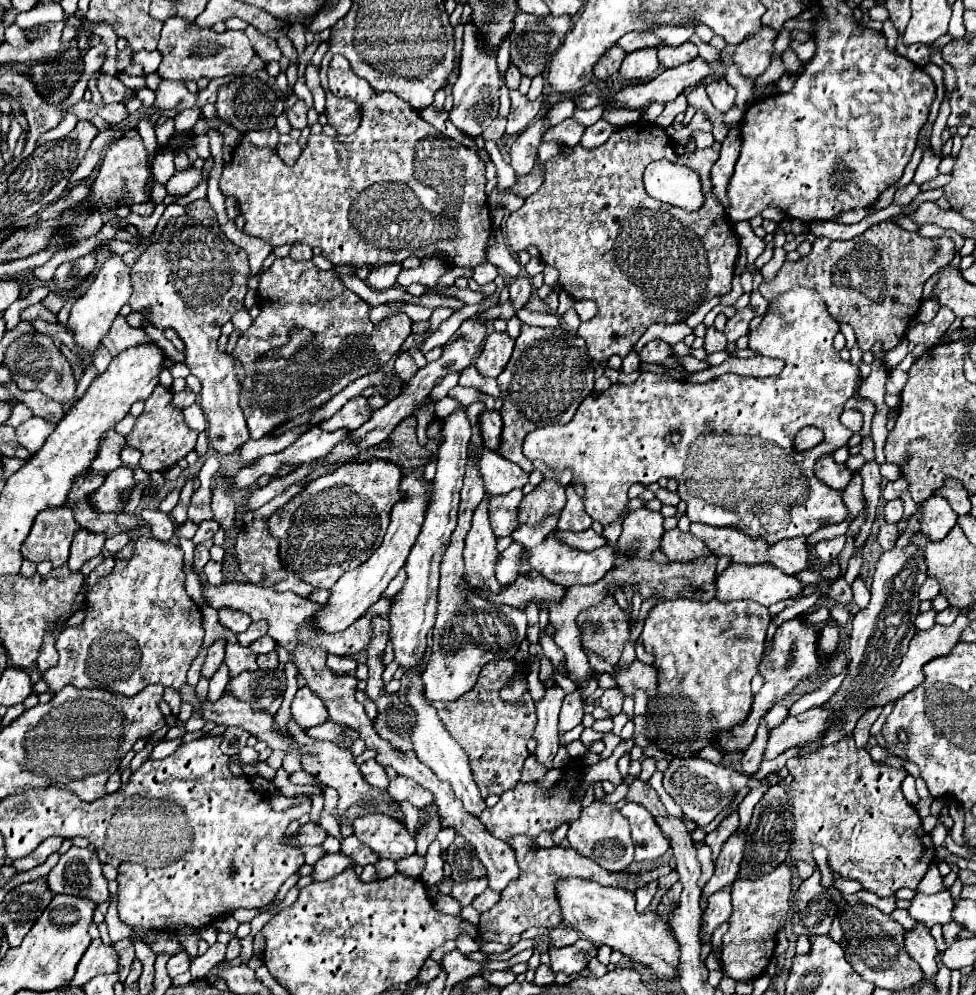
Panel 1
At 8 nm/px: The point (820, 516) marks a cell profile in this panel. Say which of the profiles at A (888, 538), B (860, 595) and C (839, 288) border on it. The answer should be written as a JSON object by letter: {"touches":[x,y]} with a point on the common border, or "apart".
{"A":"apart","B":"apart","C":{"touches":[816,292]}}

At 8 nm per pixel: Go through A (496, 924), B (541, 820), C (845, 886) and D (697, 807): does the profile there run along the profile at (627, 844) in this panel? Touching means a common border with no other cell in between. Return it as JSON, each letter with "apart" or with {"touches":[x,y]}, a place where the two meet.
{"A":{"touches":[596,862]},"B":{"touches":[578,816]},"C":"apart","D":"apart"}

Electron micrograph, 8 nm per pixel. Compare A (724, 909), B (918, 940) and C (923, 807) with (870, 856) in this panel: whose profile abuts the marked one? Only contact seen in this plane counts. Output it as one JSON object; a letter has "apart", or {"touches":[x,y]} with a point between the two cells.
{"A":"apart","B":"apart","C":{"touches":[917,813]}}

